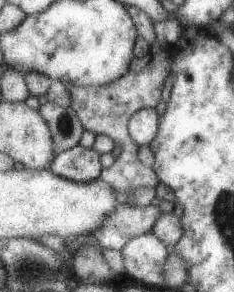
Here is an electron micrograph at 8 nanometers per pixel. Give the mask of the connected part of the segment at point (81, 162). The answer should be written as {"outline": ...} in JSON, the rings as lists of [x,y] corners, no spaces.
{"outline":[[[76,145],[73,149],[56,154],[49,169],[59,177],[64,177],[65,179],[70,179],[71,181],[92,182],[93,180],[100,179],[101,172],[103,171],[100,157],[101,156],[94,151],[94,149],[85,149],[80,145]]]}

